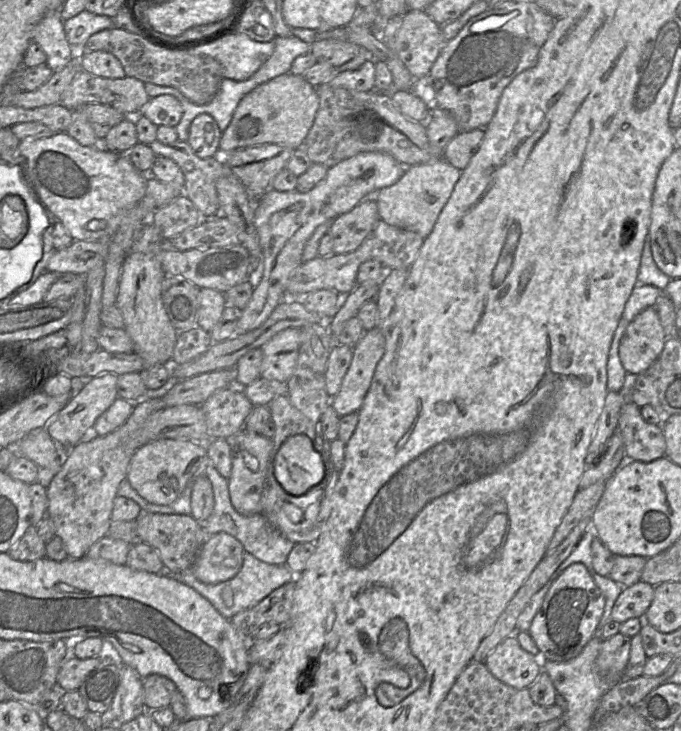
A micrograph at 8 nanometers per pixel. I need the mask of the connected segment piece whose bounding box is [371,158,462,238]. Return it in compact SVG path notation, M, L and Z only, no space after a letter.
M444 158L409 166L396 183L378 190L371 198L377 203L380 219L391 226L417 232L426 238L432 232L442 209L448 202L461 172Z

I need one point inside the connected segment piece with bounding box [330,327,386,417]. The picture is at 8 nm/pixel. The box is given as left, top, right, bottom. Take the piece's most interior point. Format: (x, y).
(370, 349)

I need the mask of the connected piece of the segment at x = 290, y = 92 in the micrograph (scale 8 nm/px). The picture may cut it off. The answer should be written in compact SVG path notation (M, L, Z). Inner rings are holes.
M281 74L250 91L239 102L232 120L222 132L219 154L241 148L277 144L290 149L301 147L319 108L317 90L304 76Z

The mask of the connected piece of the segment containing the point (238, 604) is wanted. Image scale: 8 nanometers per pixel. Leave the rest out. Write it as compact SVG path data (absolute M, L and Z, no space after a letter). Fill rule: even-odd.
M245 550L243 553L243 563L239 572L233 578L219 582L217 584L206 584L199 581L193 575L191 570L186 570L179 573L171 573L166 569L163 569L163 571L158 574L168 575L173 577L175 580L190 586L203 597L205 597L222 616L229 620L236 614L252 608L265 597L267 597L273 590L288 582L294 581L296 577L296 575L285 564L274 565L265 563ZM226 586L231 586L234 591L234 602L231 607L228 607L224 604L221 596L221 592Z

